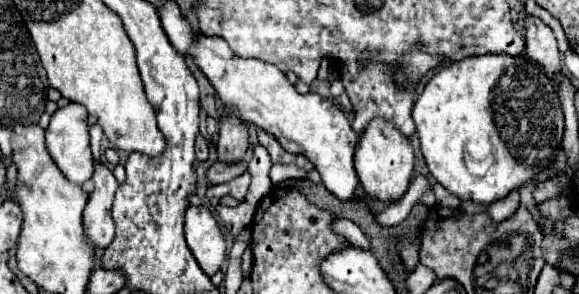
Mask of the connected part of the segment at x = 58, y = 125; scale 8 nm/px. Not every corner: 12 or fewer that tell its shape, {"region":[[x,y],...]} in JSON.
{"region":[[59,107],[45,145],[63,175],[91,179],[87,109]]}

